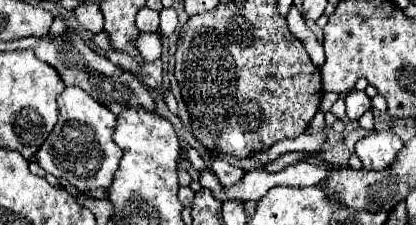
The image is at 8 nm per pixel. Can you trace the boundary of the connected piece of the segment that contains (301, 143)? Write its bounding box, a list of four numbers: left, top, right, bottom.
[250,111,324,165]

